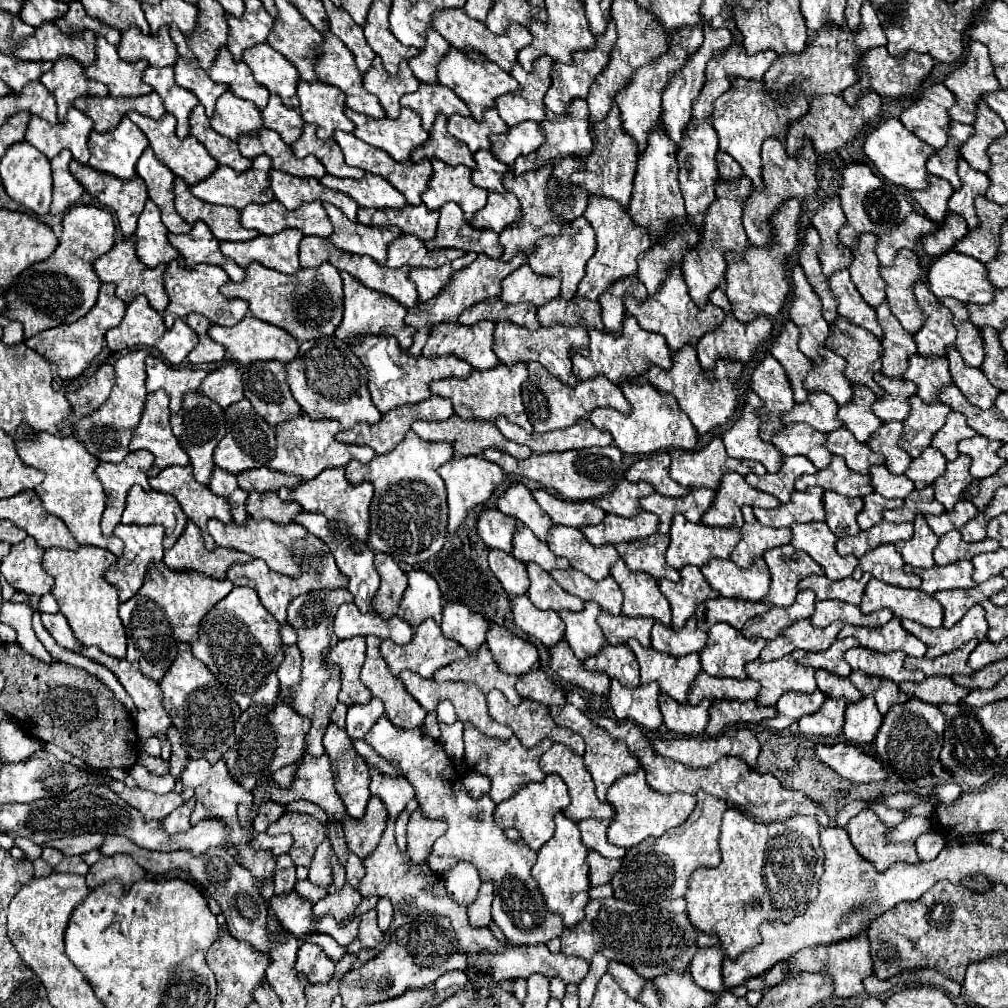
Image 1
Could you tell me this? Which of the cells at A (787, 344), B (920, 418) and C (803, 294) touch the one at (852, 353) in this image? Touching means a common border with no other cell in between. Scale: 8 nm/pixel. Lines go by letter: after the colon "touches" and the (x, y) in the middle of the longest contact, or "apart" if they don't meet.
A: apart
B: apart
C: touches (828, 338)

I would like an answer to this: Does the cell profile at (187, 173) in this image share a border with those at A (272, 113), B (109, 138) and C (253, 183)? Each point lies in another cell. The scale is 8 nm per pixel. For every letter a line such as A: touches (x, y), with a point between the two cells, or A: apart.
A: apart
B: touches (139, 128)
C: touches (206, 178)

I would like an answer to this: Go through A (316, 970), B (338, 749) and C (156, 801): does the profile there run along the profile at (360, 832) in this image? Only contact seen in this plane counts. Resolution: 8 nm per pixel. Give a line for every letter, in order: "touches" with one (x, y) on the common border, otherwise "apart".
A: apart
B: touches (364, 812)
C: apart

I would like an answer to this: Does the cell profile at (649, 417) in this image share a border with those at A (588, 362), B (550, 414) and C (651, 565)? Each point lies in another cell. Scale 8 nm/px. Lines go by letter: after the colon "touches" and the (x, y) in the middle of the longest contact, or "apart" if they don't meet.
A: touches (632, 382)
B: touches (614, 408)
C: apart

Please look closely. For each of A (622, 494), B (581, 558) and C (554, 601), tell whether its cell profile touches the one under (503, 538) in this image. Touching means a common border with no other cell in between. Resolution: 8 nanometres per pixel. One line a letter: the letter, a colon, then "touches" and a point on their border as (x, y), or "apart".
A: apart
B: apart
C: apart

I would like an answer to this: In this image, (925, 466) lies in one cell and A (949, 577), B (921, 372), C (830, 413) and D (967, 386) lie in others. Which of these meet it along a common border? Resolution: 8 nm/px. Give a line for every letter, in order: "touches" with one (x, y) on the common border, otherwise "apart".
A: apart
B: apart
C: apart
D: apart

